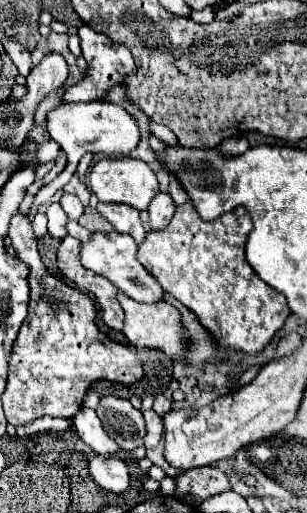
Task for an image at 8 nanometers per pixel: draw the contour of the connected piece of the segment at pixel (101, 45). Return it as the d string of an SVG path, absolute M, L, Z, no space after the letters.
M82 25L78 29L78 37L80 37L80 45L82 45L82 53L84 59L88 63L88 77L82 79L78 85L70 87L64 95L64 103L74 103L74 101L92 101L92 99L100 99L112 85L120 85L124 81L126 75L130 75L134 71L134 61L132 61L132 53L122 45L112 41L108 35L104 33L96 33L92 29L88 29L88 25Z

